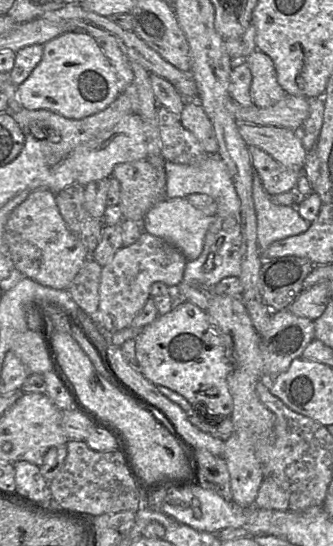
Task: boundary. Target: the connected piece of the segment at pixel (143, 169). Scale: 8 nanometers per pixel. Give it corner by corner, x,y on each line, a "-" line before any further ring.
147,160
117,164
111,177
120,184
118,206
123,219
141,223
147,211
161,200
160,181

